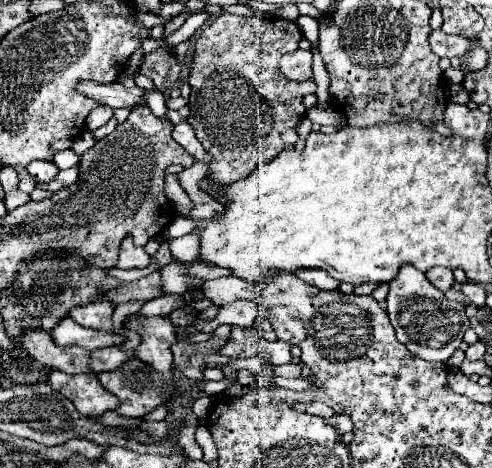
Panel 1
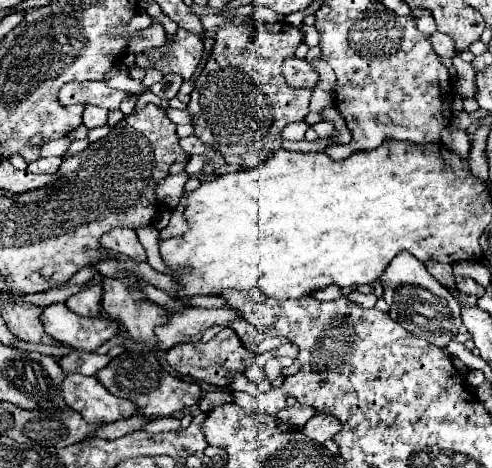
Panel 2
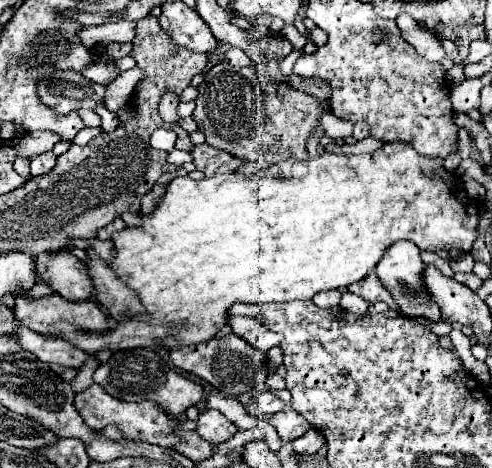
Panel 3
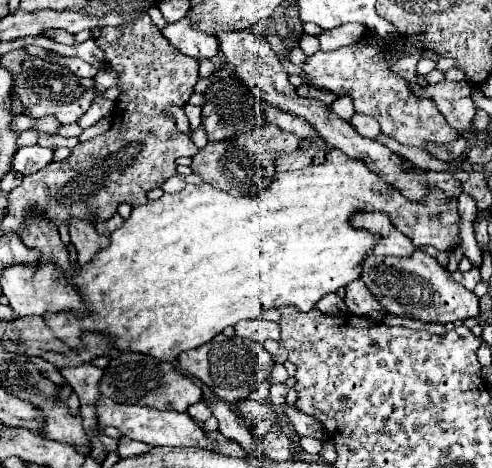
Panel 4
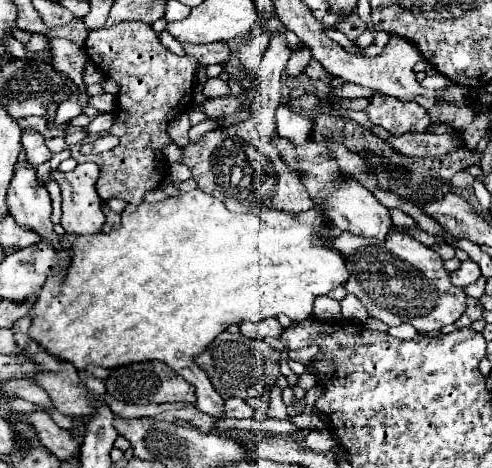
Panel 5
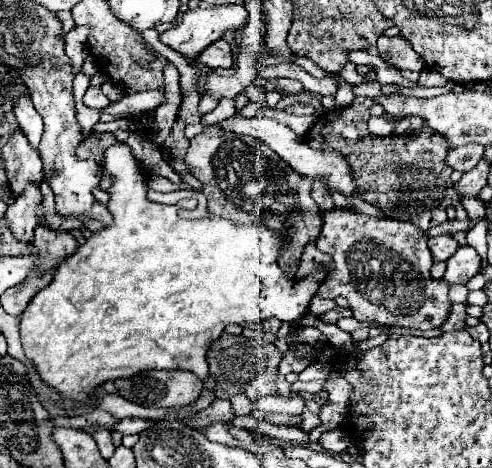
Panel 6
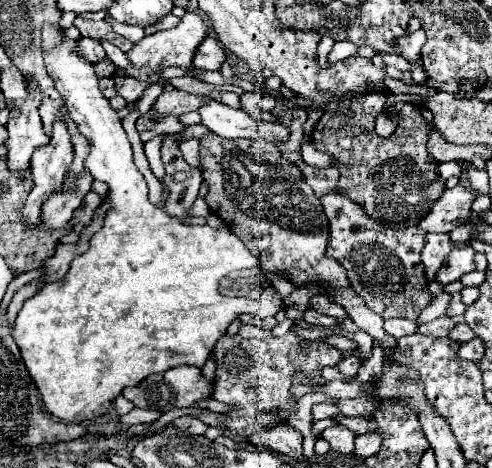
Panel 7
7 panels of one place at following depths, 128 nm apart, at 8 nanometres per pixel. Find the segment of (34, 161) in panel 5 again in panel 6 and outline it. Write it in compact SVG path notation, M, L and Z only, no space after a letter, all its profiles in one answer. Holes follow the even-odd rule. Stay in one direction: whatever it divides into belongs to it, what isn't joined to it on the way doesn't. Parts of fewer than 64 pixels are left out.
M30 98L18 100L14 104L14 116L18 120L18 128L24 132L32 148L38 148L40 138L42 138L42 120L40 114L34 110Z

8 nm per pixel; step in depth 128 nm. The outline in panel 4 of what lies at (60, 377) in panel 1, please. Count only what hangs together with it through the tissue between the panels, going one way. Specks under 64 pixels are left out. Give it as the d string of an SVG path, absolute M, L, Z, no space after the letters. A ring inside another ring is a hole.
M100 396L96 402L96 416L98 416L98 426L116 426L122 436L140 440L152 446L196 446L196 448L206 448L212 446L214 442L204 436L204 430L196 420L192 420L184 412L172 412L172 410L156 410L148 406L128 406L128 404L118 404L106 396Z

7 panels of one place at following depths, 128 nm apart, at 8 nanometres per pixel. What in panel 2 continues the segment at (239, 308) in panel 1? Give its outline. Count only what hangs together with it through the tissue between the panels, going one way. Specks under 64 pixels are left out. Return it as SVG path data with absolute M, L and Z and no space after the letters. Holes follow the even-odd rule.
M186 308L184 312L172 314L166 326L158 326L156 338L162 348L170 350L182 342L200 342L202 334L214 324L228 326L228 322L234 322L238 318L242 316L234 308Z

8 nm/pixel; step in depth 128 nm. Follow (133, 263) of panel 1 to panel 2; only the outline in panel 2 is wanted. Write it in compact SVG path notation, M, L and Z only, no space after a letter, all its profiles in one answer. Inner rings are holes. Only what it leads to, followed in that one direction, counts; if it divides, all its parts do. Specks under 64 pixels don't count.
M114 228L102 236L102 246L114 254L122 254L134 262L146 262L146 252L132 228Z

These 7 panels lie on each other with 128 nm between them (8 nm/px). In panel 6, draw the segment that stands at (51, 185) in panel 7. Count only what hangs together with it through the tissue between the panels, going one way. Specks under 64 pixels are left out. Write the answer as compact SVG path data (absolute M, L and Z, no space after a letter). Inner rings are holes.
M30 184L22 196L16 198L14 204L8 206L6 210L6 222L8 222L8 228L12 232L12 236L16 236L16 240L20 242L32 242L32 236L34 236L34 228L40 224L38 216L34 214L34 208L36 204L42 200L42 194L40 194L40 188Z

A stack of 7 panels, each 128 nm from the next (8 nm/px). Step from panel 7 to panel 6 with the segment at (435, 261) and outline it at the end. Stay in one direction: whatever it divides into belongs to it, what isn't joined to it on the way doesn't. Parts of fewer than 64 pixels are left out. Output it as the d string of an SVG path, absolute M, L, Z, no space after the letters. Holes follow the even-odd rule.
M434 236L428 238L428 248L432 250L434 260L448 260L458 248L458 242L452 236Z

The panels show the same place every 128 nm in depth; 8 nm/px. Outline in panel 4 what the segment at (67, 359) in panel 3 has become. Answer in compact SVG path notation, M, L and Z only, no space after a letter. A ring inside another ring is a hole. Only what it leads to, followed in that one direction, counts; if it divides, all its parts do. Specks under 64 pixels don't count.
M84 362L80 366L62 368L62 376L74 388L74 392L80 396L80 402L82 402L80 404L80 414L84 416L84 428L88 432L92 432L92 428L98 430L96 410L92 406L94 406L96 398L100 396L98 382L102 378L102 370L98 366L94 366L92 362Z

